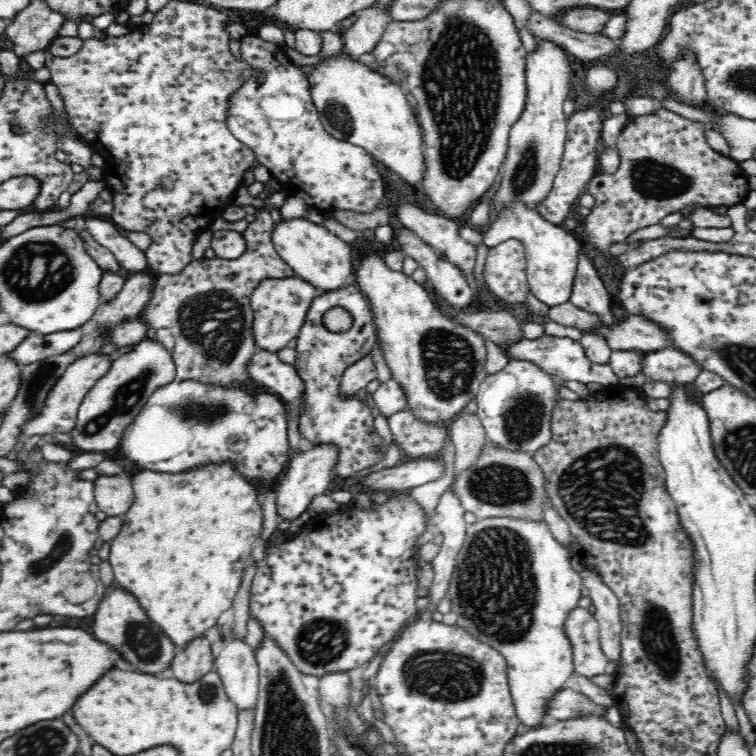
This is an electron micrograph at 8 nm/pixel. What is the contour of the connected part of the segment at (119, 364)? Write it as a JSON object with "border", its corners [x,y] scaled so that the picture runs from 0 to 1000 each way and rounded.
{"border":[[[190,444],[175,463],[148,479],[142,495],[108,528],[103,561],[94,574],[98,589],[114,598],[131,599],[155,593],[167,565],[188,545],[193,530],[209,513],[233,504],[233,495],[228,467],[213,452]]]}

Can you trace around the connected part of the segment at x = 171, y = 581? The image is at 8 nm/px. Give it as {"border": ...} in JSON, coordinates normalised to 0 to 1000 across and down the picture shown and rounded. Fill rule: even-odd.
{"border":[[[308,611],[267,614],[233,627],[206,627],[190,620],[172,631],[177,664],[160,683],[160,700],[146,716],[144,742],[151,769],[185,791],[196,817],[209,825],[233,854],[243,856],[251,847],[283,832],[291,812],[308,800],[323,754],[335,743],[333,722],[347,706],[343,643],[317,627]]]}

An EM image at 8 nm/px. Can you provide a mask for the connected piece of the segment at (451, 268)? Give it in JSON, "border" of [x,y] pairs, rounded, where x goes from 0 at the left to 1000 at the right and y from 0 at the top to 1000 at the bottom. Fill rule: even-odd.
{"border":[[[536,299],[524,304],[524,315],[529,331],[563,357],[565,370],[573,376],[574,386],[579,386],[593,402],[612,406],[627,401],[628,385],[615,364],[618,360],[604,349],[585,345],[573,325],[563,323],[561,316]]]}

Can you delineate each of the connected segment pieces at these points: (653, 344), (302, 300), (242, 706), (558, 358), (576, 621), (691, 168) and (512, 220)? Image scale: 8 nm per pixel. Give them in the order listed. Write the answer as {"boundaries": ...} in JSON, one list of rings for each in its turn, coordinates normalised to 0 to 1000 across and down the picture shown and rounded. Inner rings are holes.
{"boundaries":[[[[833,415],[827,425],[812,430],[810,435],[794,430],[788,437],[780,438],[798,442],[802,446],[807,460],[810,460],[810,464],[836,463],[848,467],[857,467],[862,464],[873,464],[876,462],[889,462],[893,459],[893,446],[889,443],[886,435],[881,431],[874,431],[874,427],[866,426],[866,423],[844,415]]],[[[397,366],[349,368],[335,384],[331,402],[336,411],[335,443],[344,462],[368,467],[388,455],[397,434],[405,423],[405,417],[413,398],[423,390],[409,373]]],[[[299,847],[283,880],[315,944],[320,940],[336,942],[343,917],[341,877],[325,848]]],[[[720,443],[708,450],[692,447],[680,455],[675,455],[673,460],[667,464],[667,470],[673,476],[702,478],[720,492],[725,492],[725,496],[730,497],[730,500],[735,500],[741,507],[758,503],[772,509],[791,507],[802,513],[817,512],[816,499],[810,487],[806,483],[780,479],[775,472],[775,467],[772,467],[769,454],[757,447],[728,443]]],[[[758,804],[749,815],[745,833],[757,853],[762,890],[782,897],[807,888],[806,870],[795,856],[792,823],[778,806]]],[[[877,140],[854,152],[832,155],[816,187],[820,217],[815,228],[806,231],[787,230],[776,243],[775,254],[787,262],[787,269],[771,296],[778,319],[786,328],[806,336],[812,321],[828,320],[843,304],[870,296],[884,283],[914,270],[967,274],[989,263],[991,241],[979,214],[943,198],[934,187],[935,171],[937,167],[930,161],[910,159]]],[[[675,265],[664,272],[648,302],[639,310],[642,328],[651,328],[668,317],[681,315],[694,325],[697,369],[700,384],[725,406],[753,398],[763,356],[765,333],[769,332],[766,315],[753,308],[746,299],[735,299],[720,290],[702,272],[689,265]]]]}

